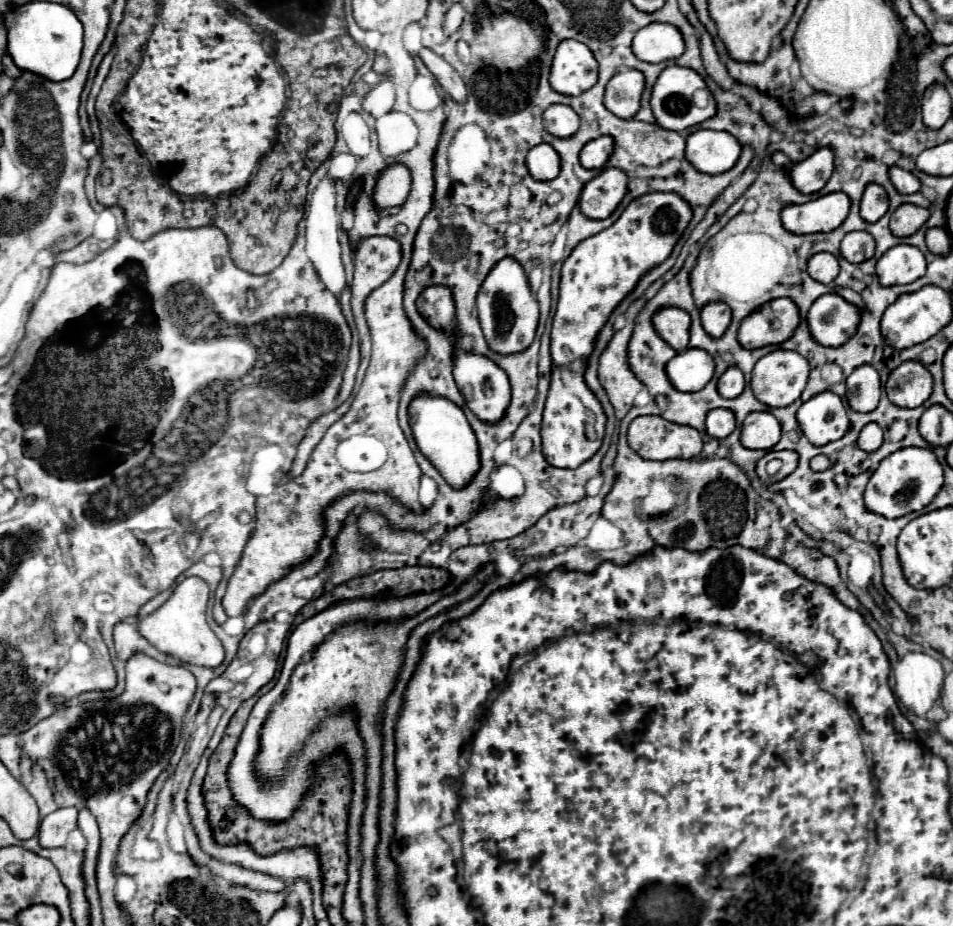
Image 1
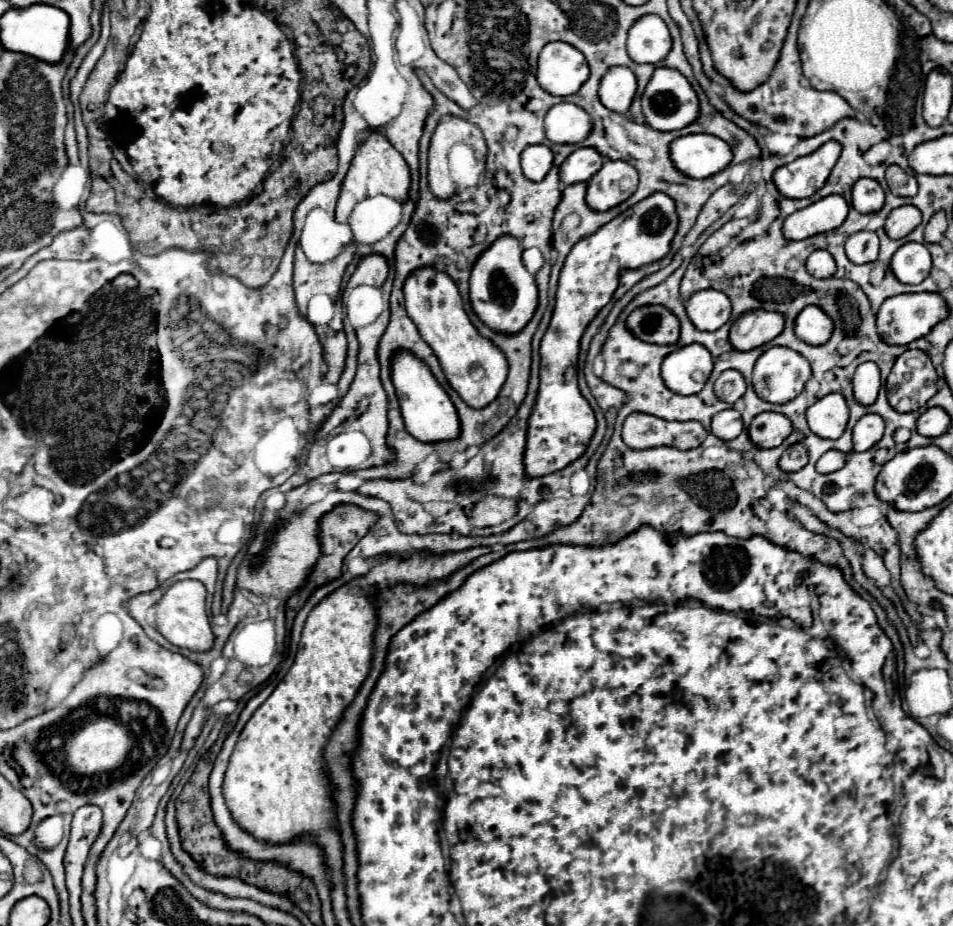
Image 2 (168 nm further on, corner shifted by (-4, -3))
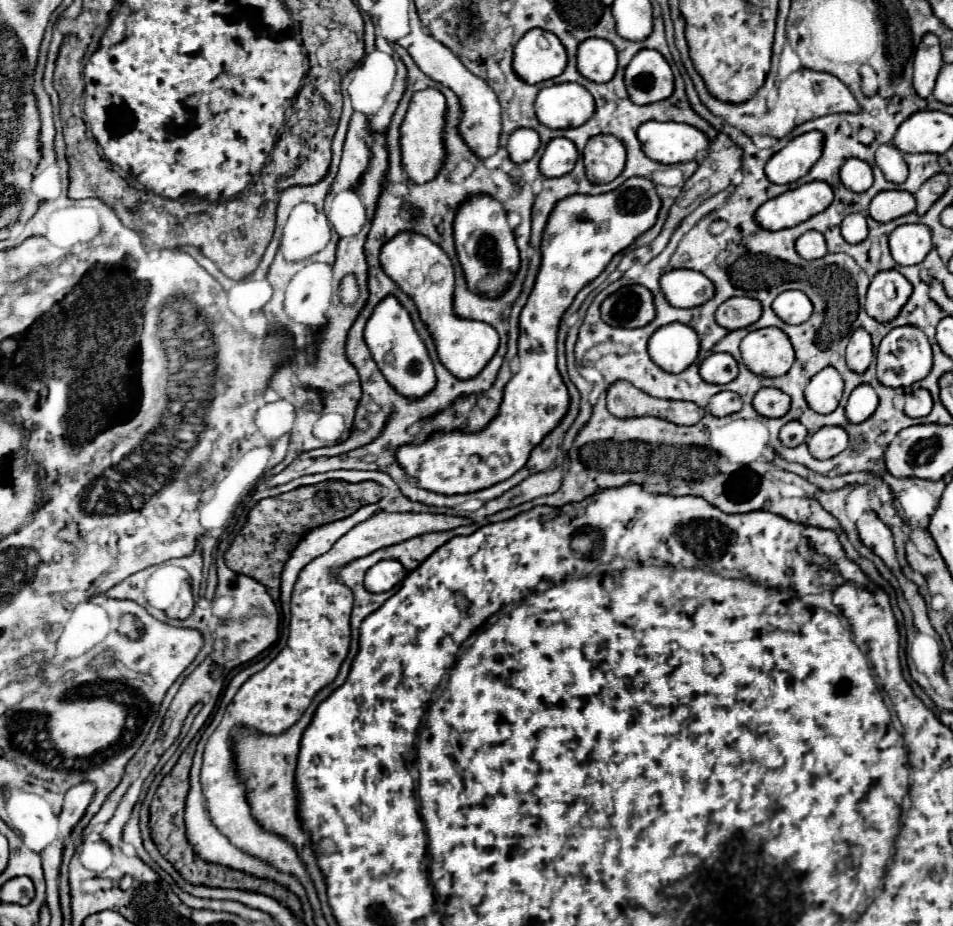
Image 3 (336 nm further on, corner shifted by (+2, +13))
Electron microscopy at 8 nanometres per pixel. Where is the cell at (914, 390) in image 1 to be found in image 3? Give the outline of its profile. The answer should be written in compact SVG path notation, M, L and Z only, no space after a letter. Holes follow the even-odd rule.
M901 326L891 330L879 344L877 350L877 378L883 386L889 388L907 388L915 382L923 380L931 372L933 356L931 346L927 342L927 336L915 328L915 326Z

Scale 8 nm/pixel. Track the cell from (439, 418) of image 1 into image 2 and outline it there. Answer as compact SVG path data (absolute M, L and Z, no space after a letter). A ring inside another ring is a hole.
M395 350L391 358L391 380L399 398L405 428L411 436L421 442L453 440L455 436L459 436L459 418L455 406L451 404L451 398L423 360L419 360L409 350Z

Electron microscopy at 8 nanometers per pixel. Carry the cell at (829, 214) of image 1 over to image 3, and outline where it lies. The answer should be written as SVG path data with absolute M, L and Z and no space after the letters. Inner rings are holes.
M809 182L765 202L755 220L767 230L797 226L807 218L823 212L833 202L833 188L827 182Z

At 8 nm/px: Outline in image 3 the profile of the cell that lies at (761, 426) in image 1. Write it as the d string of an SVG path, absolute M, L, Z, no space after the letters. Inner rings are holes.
M763 388L753 398L753 408L765 418L781 418L787 414L791 400L777 388Z

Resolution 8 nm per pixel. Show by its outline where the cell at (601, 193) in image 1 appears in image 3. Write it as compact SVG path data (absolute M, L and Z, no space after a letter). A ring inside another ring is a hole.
M609 134L593 136L583 150L583 162L591 184L611 182L625 170L625 146Z

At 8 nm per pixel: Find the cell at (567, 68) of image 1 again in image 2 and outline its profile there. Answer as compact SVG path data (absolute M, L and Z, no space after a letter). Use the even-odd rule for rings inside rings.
M549 42L537 58L537 82L553 96L575 94L589 76L585 56L571 44Z

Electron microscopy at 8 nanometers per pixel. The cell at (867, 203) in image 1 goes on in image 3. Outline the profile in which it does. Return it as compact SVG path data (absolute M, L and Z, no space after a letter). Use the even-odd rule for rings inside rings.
M849 158L841 168L841 182L851 192L865 192L873 186L873 172L865 160Z

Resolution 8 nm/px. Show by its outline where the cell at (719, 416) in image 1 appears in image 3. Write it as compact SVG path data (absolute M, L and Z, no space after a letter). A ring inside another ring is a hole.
M719 392L715 394L711 400L709 400L709 406L707 410L717 416L717 418L723 418L723 416L729 416L733 412L739 412L741 410L741 400L735 392Z

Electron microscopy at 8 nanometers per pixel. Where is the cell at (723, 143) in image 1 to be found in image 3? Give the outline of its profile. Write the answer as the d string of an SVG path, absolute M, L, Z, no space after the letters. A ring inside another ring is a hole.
M645 122L637 130L643 152L661 164L693 162L701 152L709 148L709 138L681 122Z

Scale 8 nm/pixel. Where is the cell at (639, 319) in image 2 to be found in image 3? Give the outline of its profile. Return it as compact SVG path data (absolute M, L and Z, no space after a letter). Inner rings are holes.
M625 286L601 304L601 318L611 326L641 328L657 316L653 294L645 286Z

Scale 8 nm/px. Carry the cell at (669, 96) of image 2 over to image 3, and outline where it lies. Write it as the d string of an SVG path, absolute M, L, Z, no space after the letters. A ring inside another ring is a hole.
M641 50L625 70L625 84L633 104L645 106L667 100L675 92L673 70L657 50Z

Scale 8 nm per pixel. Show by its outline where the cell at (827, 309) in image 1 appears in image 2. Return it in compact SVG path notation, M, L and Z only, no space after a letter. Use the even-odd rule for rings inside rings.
M817 306L803 308L795 318L795 334L807 344L825 344L831 338L833 322Z

